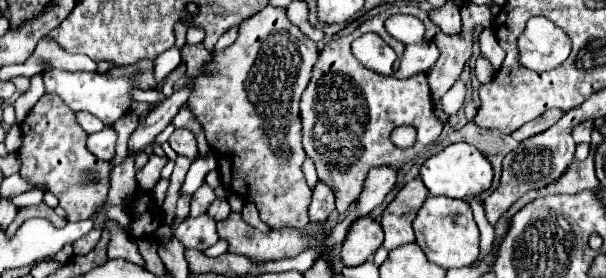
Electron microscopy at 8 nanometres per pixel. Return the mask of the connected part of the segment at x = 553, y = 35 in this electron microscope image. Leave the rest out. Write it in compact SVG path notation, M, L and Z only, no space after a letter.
M531 18L517 40L519 64L543 72L553 70L567 60L571 52L571 40L563 28L555 26L547 18Z

